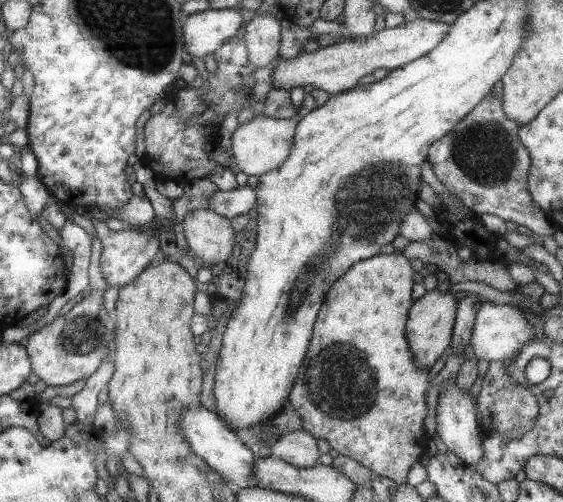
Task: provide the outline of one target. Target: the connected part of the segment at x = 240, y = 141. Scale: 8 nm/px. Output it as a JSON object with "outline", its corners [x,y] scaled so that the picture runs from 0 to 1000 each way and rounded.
{"outline":[[[552,185],[540,187],[536,211],[520,237],[485,237],[478,231],[451,231],[439,247],[425,249],[414,267],[410,295],[417,325],[439,351],[464,351],[481,339],[497,335],[515,311],[519,281],[526,267],[526,251],[542,229],[560,215],[560,199]]]}

